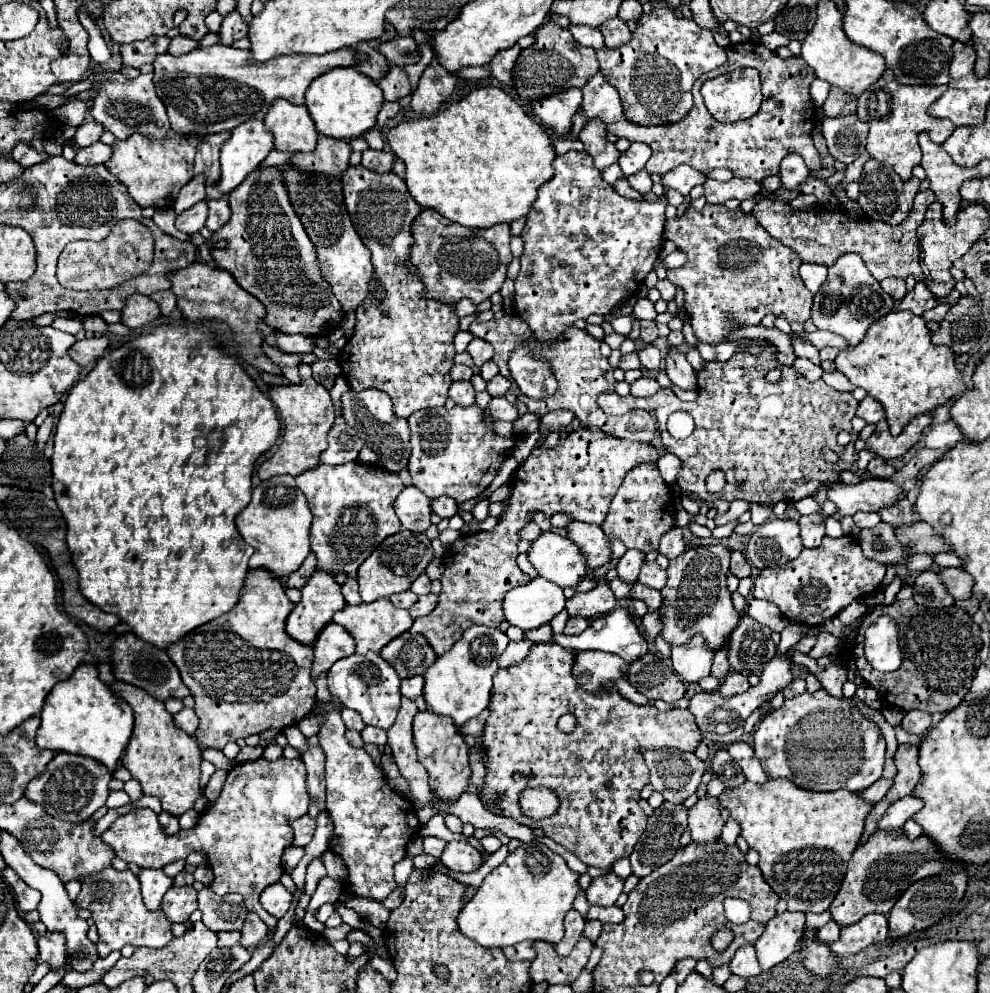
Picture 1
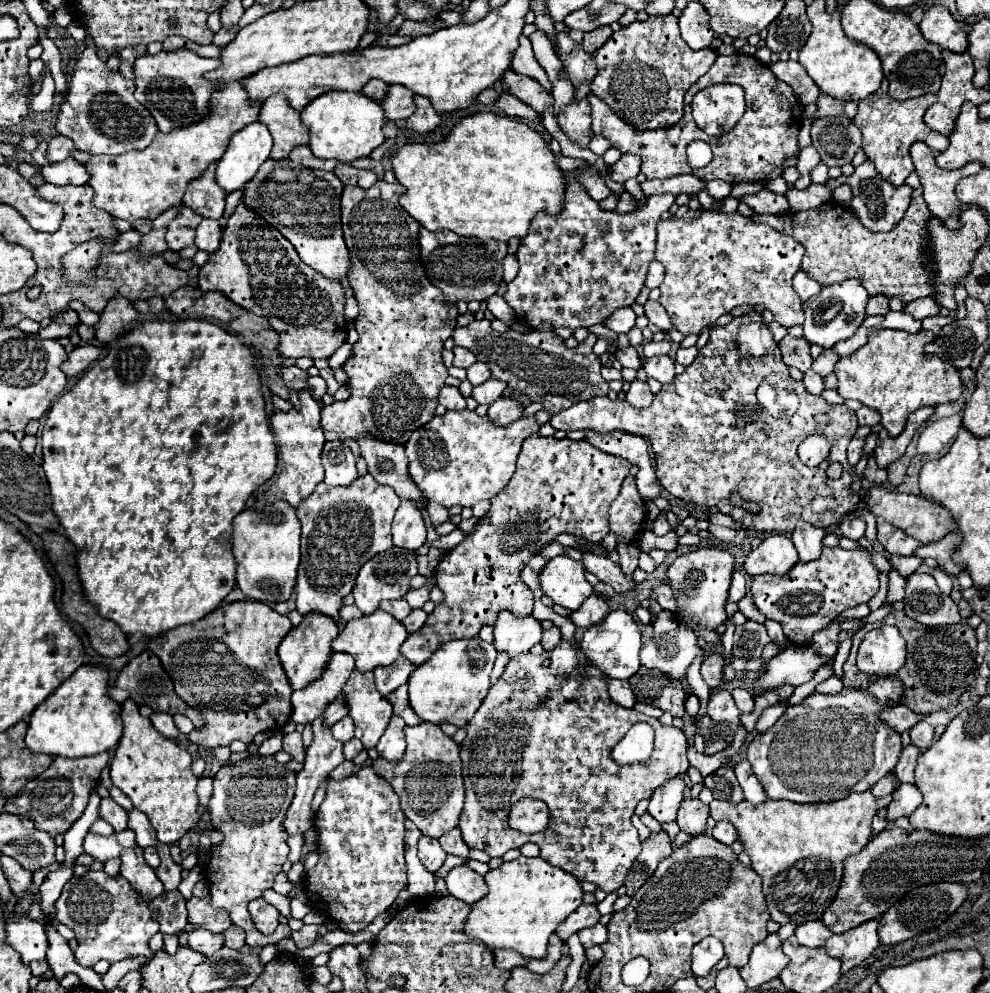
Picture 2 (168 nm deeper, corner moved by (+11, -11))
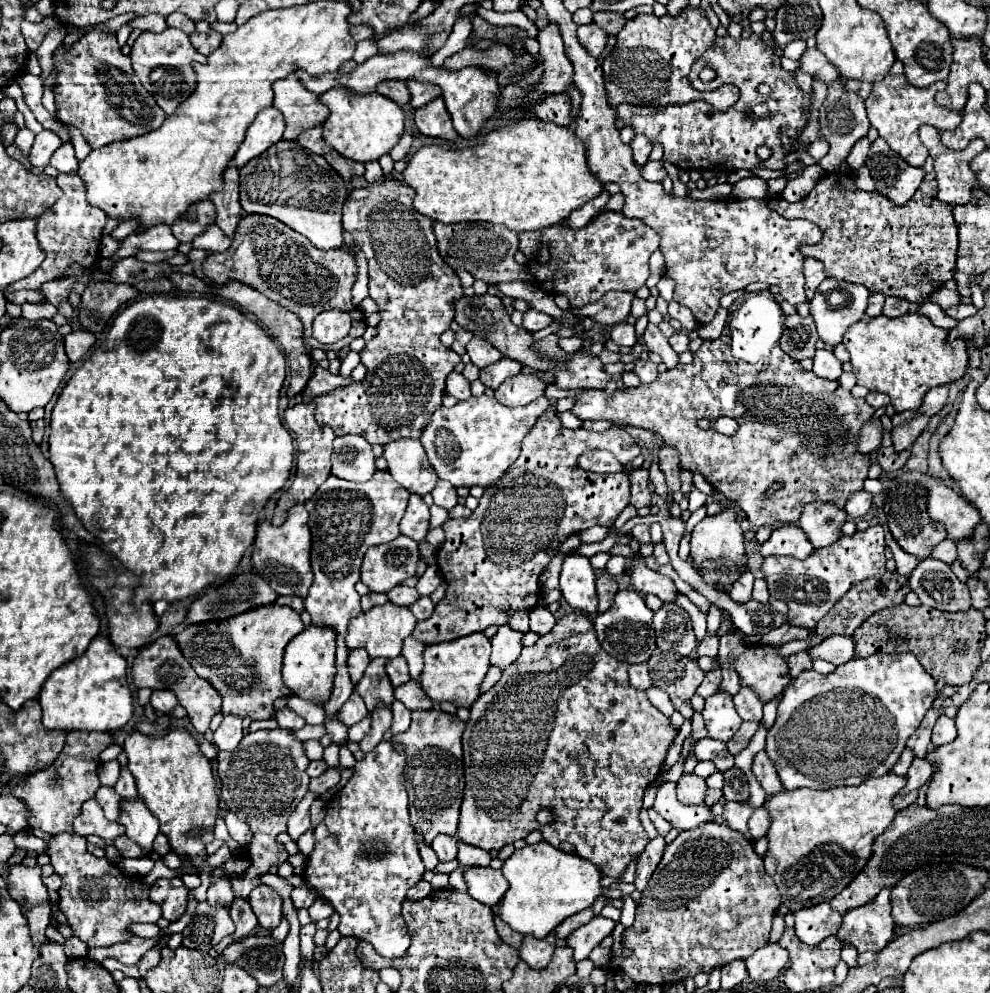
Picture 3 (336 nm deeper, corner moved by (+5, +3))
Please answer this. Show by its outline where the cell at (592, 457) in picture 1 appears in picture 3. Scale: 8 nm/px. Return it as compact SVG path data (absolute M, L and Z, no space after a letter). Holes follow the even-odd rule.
M553 406L541 414L533 430L523 438L519 458L505 470L505 474L485 488L485 494L479 500L477 510L469 518L447 520L443 524L445 542L437 552L439 572L447 582L447 596L435 606L435 612L429 620L417 622L413 636L423 644L437 644L445 640L455 640L467 634L483 632L489 626L501 626L509 622L509 610L531 610L541 594L539 576L549 564L549 560L559 552L561 544L571 536L595 524L613 526L617 516L629 504L629 478L625 472L619 474L595 474L581 470L575 460L579 454L591 448L605 448L617 456L621 464L627 464L641 454L641 448L635 444L631 434L613 424L605 432L589 432L585 428L569 430L561 424L559 414Z

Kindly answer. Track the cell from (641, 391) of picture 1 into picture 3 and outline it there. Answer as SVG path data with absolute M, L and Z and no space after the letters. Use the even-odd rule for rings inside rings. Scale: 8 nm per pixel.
M635 360L635 370L633 370L637 376L639 376L639 380L643 382L643 384L649 384L649 382L653 382L655 378L657 378L657 364L653 364L651 360Z

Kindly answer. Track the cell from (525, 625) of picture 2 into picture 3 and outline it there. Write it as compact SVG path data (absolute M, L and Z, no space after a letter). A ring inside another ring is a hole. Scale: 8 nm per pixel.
M499 626L495 638L493 638L493 652L491 652L491 666L497 666L501 670L505 670L509 664L513 664L521 652L521 638L523 632L517 632L513 628Z

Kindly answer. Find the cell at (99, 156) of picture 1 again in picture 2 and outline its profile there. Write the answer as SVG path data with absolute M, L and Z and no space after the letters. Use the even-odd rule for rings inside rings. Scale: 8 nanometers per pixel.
M75 158L57 162L57 164L47 164L47 166L43 166L41 174L43 174L45 182L59 184L59 186L63 186L63 184L81 186L81 184L87 184L87 180L89 180L89 172L87 172L85 164L77 162Z

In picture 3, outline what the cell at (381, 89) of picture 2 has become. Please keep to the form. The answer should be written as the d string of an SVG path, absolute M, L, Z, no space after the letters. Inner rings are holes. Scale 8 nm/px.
M381 82L381 86L377 86L377 92L391 98L399 106L407 106L411 100L411 94L405 82Z

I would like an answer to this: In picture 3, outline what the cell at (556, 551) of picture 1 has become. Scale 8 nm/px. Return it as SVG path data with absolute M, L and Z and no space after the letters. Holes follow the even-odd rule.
M569 554L563 562L559 590L567 604L575 610L581 610L587 616L597 616L597 590L595 590L595 572L589 558L579 554Z

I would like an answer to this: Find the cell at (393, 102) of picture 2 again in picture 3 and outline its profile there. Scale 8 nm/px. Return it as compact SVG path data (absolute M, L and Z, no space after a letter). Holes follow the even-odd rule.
M409 80L405 82L409 86L409 92L411 92L411 106L413 108L421 108L425 104L429 104L433 98L439 98L441 96L441 88L433 86L433 84L423 84L423 82L417 82L417 80Z

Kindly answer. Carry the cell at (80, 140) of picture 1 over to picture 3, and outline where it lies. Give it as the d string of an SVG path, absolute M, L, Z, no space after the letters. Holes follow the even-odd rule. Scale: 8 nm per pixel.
M43 130L41 134L35 136L35 142L31 146L31 152L29 152L29 162L35 166L35 168L45 168L49 164L49 158L53 156L53 152L61 146L61 138L57 134L53 134L51 130Z

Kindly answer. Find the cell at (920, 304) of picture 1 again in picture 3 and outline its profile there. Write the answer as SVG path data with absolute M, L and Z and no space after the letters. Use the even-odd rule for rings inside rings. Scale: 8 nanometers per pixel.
M949 280L947 284L941 286L941 290L937 290L937 294L931 298L935 304L939 304L943 310L951 308L951 306L957 306L961 302L961 296L957 292L957 286L953 280Z

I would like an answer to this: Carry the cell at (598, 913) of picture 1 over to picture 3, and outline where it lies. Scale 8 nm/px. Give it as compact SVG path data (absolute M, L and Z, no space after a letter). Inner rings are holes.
M595 916L589 924L573 930L569 936L567 936L567 946L573 948L573 958L575 962L579 960L585 960L589 958L591 950L595 946L601 944L601 940L605 936L609 936L611 932L615 930L615 922L609 920L609 918L603 918L603 916Z

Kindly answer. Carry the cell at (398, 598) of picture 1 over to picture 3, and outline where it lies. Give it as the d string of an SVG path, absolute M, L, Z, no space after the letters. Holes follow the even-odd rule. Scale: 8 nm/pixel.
M395 586L393 590L387 592L387 596L397 606L411 606L413 602L417 602L419 592L415 588L411 588L411 586Z

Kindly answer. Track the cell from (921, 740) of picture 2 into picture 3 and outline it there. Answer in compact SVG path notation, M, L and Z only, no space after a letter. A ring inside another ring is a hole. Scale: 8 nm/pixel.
M945 714L937 720L935 728L933 728L933 746L943 746L943 744L949 744L957 738L957 730L955 730L955 722L951 718L947 718Z

